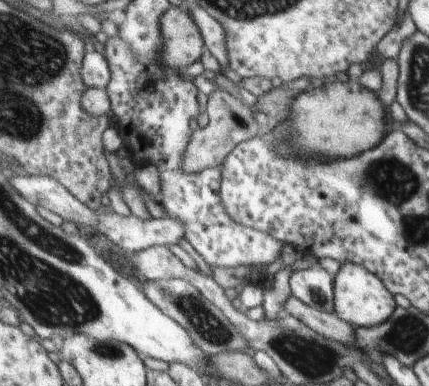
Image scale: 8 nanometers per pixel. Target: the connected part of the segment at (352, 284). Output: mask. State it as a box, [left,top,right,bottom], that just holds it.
[334,262,395,330]

